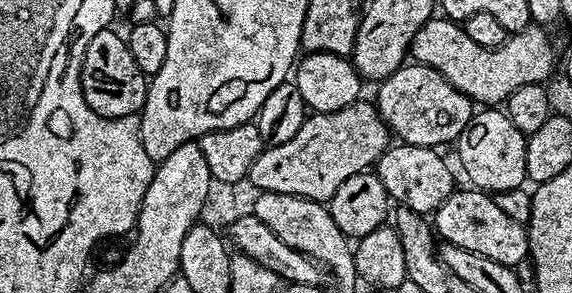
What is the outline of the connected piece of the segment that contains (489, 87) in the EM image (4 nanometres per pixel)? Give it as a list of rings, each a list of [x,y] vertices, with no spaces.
[[[449,18],[438,19],[430,19],[411,42],[410,52],[413,59],[419,64],[426,64],[440,74],[444,74],[444,78],[448,78],[448,82],[452,82],[456,90],[470,97],[475,105],[498,106],[506,102],[509,96],[522,86],[548,81],[550,71],[554,68],[554,48],[550,45],[550,36],[546,33],[549,31],[545,27],[527,26],[524,30],[513,33],[499,48],[485,48],[484,45],[472,42],[472,38],[468,38],[465,27],[461,23]]]

